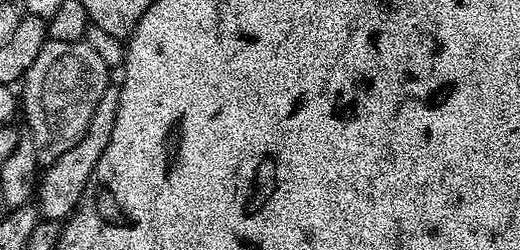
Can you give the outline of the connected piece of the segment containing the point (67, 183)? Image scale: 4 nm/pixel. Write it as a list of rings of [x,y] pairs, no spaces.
[[[109,87],[97,103],[97,111],[93,111],[93,119],[77,147],[65,151],[61,159],[57,159],[52,165],[42,170],[37,182],[37,208],[42,220],[56,223],[66,222],[67,218],[75,211],[81,195],[87,186],[89,175],[93,175],[93,167],[97,167],[97,159],[101,159],[101,151],[109,147],[109,139],[113,135],[113,123],[117,119],[117,107],[119,106],[119,90]]]

